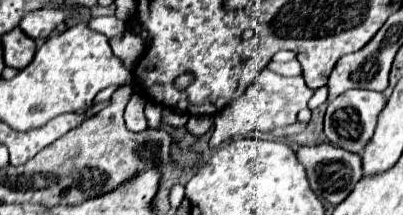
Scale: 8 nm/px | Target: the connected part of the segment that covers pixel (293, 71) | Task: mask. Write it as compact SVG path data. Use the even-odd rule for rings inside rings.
M298 60L284 62L284 64L270 62L270 64L268 64L268 68L270 68L270 70L274 70L276 74L280 74L280 76L298 76L298 74L302 74L302 68L298 66Z

